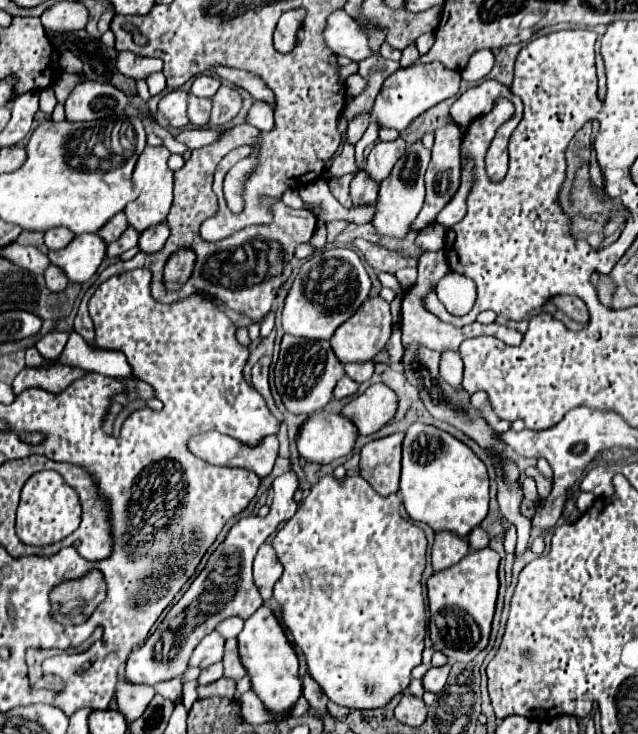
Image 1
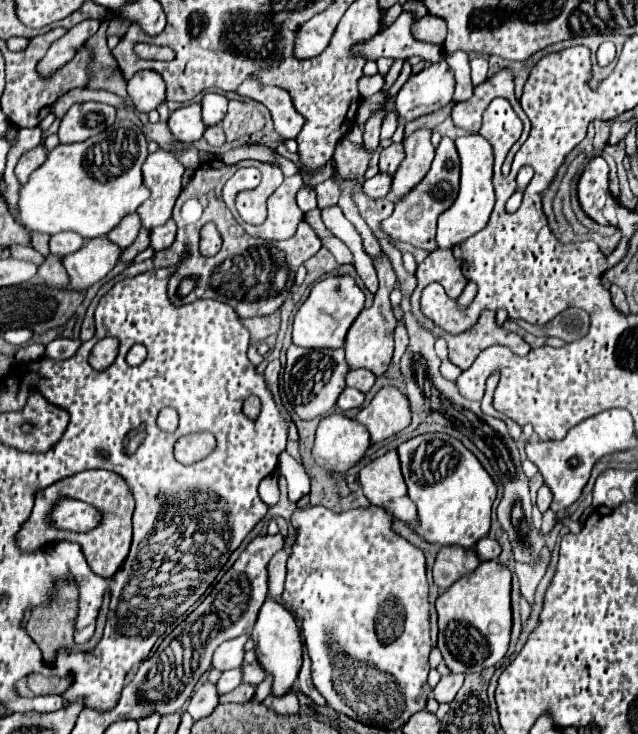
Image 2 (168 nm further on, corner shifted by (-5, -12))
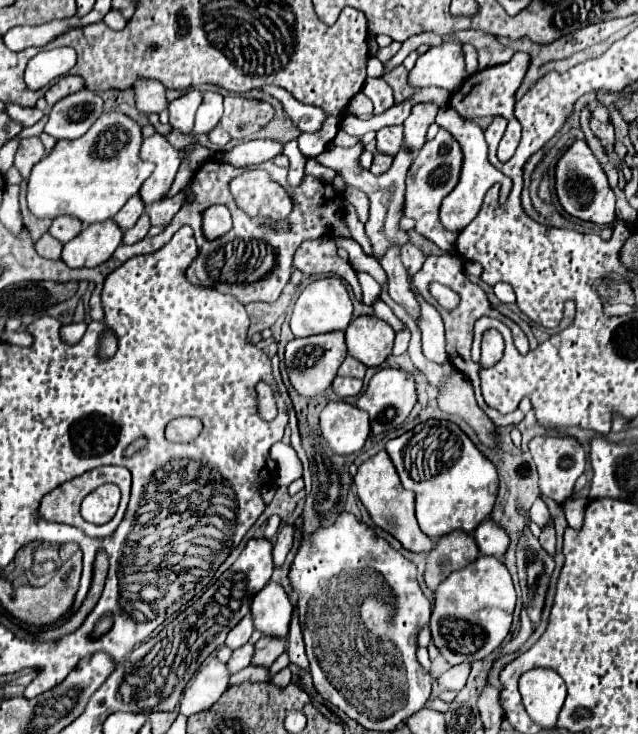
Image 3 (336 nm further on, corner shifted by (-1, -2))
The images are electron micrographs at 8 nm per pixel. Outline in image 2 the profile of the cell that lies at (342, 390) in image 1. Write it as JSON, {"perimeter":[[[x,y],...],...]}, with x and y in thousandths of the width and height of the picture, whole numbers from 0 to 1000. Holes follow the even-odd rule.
{"perimeter":[[[541,529],[541,531],[534,534],[531,545],[528,545],[528,553],[531,553],[534,559],[566,556],[566,553],[569,553],[569,545],[572,545],[572,540],[569,540],[563,531],[556,531],[556,529]]]}

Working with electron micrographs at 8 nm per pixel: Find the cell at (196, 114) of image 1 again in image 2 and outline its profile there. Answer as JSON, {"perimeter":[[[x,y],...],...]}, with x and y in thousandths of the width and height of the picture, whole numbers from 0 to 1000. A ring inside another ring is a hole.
{"perimeter":[[[340,169],[340,172],[331,172],[321,177],[318,188],[331,196],[331,199],[350,199],[353,196],[353,183],[350,183],[350,174]]]}

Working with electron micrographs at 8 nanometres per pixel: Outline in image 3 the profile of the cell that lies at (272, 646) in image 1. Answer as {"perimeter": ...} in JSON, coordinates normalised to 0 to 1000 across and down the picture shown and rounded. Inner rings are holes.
{"perimeter":[[[422,793],[409,807],[400,809],[393,839],[400,847],[400,858],[406,858],[412,866],[447,869],[453,864],[459,826],[447,804],[437,796]]]}

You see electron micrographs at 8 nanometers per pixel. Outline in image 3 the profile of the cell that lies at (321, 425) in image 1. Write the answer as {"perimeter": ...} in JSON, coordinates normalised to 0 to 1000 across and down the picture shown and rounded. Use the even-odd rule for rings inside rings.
{"perimeter":[[[538,545],[516,548],[500,578],[509,602],[525,619],[563,616],[578,594],[578,564]]]}

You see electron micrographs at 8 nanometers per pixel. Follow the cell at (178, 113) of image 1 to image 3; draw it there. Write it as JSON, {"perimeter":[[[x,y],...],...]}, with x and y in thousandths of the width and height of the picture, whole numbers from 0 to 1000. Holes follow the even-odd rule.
{"perimeter":[[[299,123],[271,139],[265,139],[265,169],[284,180],[284,183],[299,183],[303,166],[306,166],[306,153],[315,144],[315,125]]]}

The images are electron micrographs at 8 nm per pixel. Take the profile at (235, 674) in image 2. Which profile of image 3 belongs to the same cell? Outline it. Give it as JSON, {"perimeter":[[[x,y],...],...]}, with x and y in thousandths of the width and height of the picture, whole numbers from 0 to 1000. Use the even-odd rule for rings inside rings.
{"perimeter":[[[384,877],[371,886],[365,886],[365,891],[356,902],[356,913],[362,913],[362,918],[368,918],[368,916],[387,910],[393,902],[393,894],[397,894],[397,877]]]}

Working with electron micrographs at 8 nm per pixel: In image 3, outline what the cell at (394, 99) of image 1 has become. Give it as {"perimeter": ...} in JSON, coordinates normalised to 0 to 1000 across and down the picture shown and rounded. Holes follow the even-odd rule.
{"perimeter":[[[697,57],[685,65],[672,65],[654,79],[654,87],[641,98],[641,114],[647,120],[688,117],[713,125],[732,106],[726,68],[716,57]]]}

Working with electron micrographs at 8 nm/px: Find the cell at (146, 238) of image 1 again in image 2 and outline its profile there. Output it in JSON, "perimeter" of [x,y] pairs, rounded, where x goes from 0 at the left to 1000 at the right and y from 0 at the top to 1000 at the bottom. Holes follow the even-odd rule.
{"perimeter":[[[262,300],[255,308],[237,313],[237,335],[243,343],[252,343],[259,338],[265,338],[265,332],[274,327],[274,316],[277,308],[271,300]]]}

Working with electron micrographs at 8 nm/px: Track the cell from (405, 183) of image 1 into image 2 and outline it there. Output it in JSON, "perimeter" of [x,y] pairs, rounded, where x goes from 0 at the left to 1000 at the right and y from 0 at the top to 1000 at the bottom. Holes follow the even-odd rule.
{"perimeter":[[[657,174],[644,185],[632,191],[635,199],[635,218],[629,221],[625,232],[616,240],[613,267],[619,272],[632,270],[663,240],[669,237],[676,221],[679,221],[679,196],[676,196],[676,177]]]}

